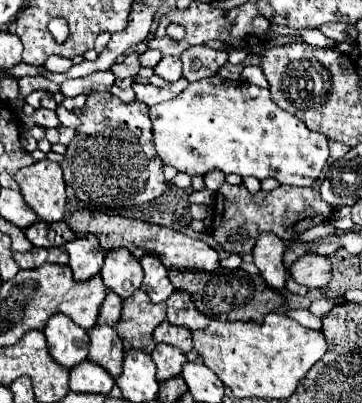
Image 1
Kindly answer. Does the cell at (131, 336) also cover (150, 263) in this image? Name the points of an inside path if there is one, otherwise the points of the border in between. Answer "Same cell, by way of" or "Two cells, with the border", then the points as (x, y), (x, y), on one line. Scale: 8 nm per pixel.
Two cells, with the border (141, 289), (149, 296), (149, 299), (153, 303), (160, 303), (166, 301)

